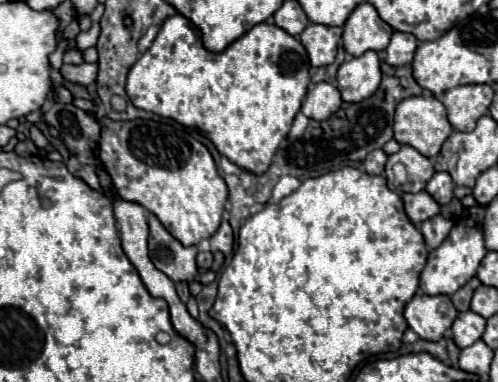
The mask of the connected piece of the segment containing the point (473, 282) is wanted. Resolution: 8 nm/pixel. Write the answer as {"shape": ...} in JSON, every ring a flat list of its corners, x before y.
{"shape":[[471,278,463,288,459,288,453,296,451,296,451,302,455,304,455,308,459,312,467,312,469,310,469,302,471,302,471,296,475,292,475,288,479,288,481,282,477,278]]}

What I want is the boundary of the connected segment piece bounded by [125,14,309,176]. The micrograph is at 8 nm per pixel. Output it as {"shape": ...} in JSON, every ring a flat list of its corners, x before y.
{"shape":[[181,14,165,20,151,48,131,66,125,86,127,96,141,110,199,130,199,134,211,140,211,144,239,168,257,176,265,174,281,140,289,134,293,118,307,92,307,52,297,38,289,36,275,24,263,22,235,40,225,52,215,54,205,50,199,32,191,26,193,24]]}

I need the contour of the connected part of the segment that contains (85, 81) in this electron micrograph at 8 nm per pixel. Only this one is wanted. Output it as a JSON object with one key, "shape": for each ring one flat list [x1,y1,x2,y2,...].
{"shape":[[63,64,61,66,61,76,73,84,79,84,79,86,89,86,95,82,97,78,97,64,79,64,79,66,67,66]]}

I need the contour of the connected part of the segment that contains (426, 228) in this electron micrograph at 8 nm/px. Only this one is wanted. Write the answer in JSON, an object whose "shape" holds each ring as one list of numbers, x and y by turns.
{"shape":[[439,214,439,216,433,216,431,220,425,220,419,228,421,228,423,236,425,236,427,246,429,246,431,250,435,250,435,248,439,248,439,244,447,238,447,234,449,234,449,230,451,230,453,226,455,226,455,220,447,220,447,218,443,218,443,216]]}

